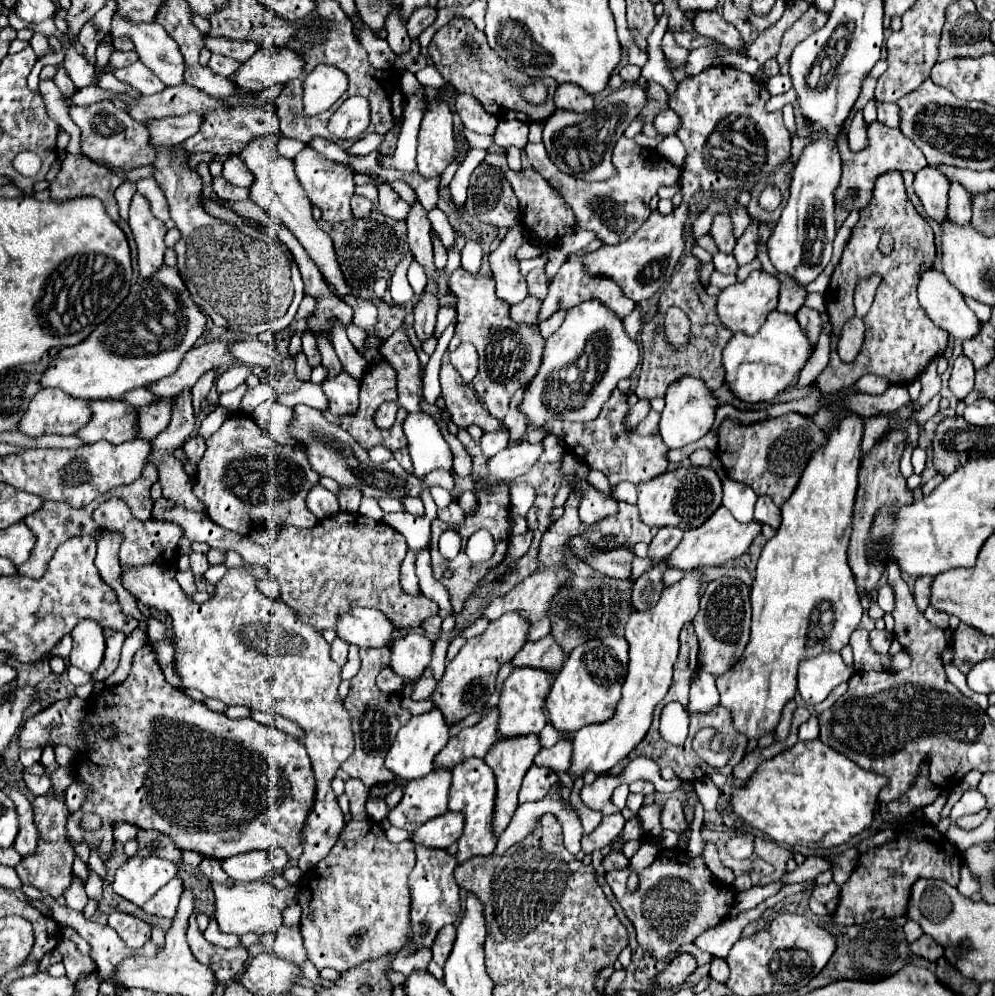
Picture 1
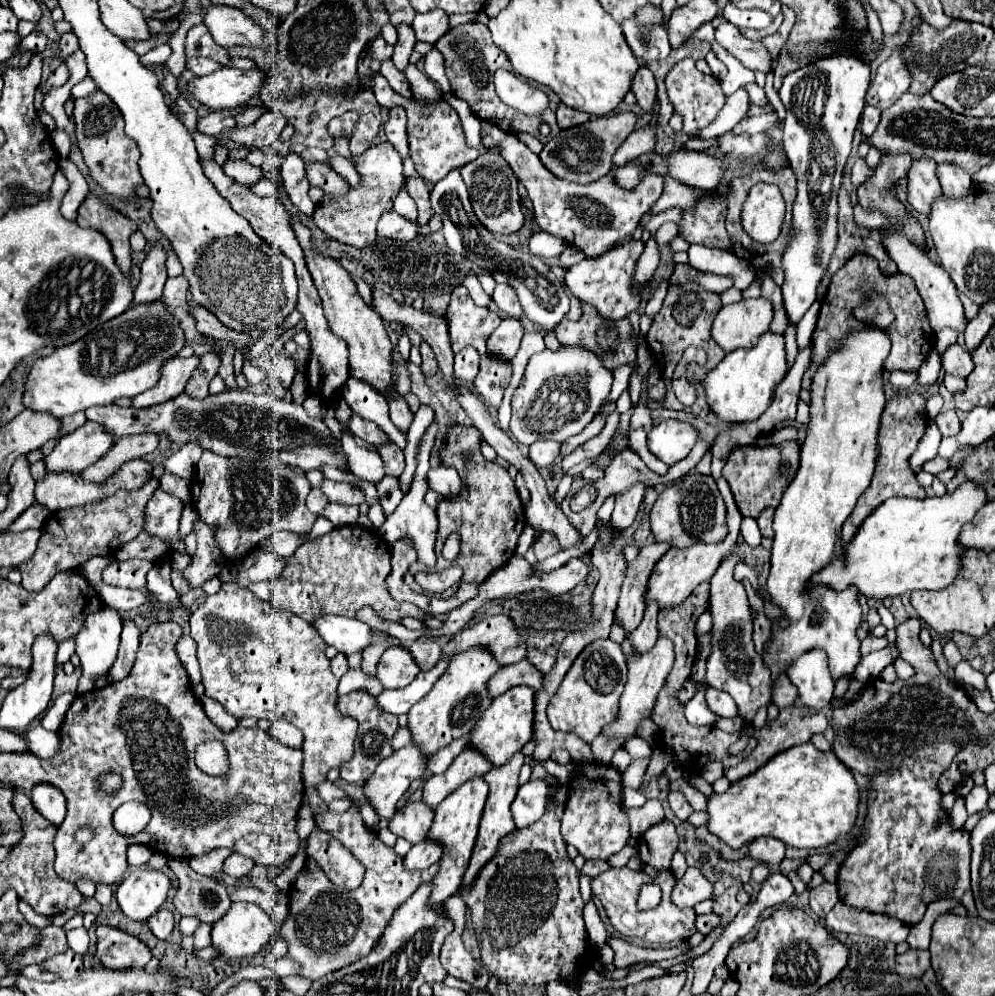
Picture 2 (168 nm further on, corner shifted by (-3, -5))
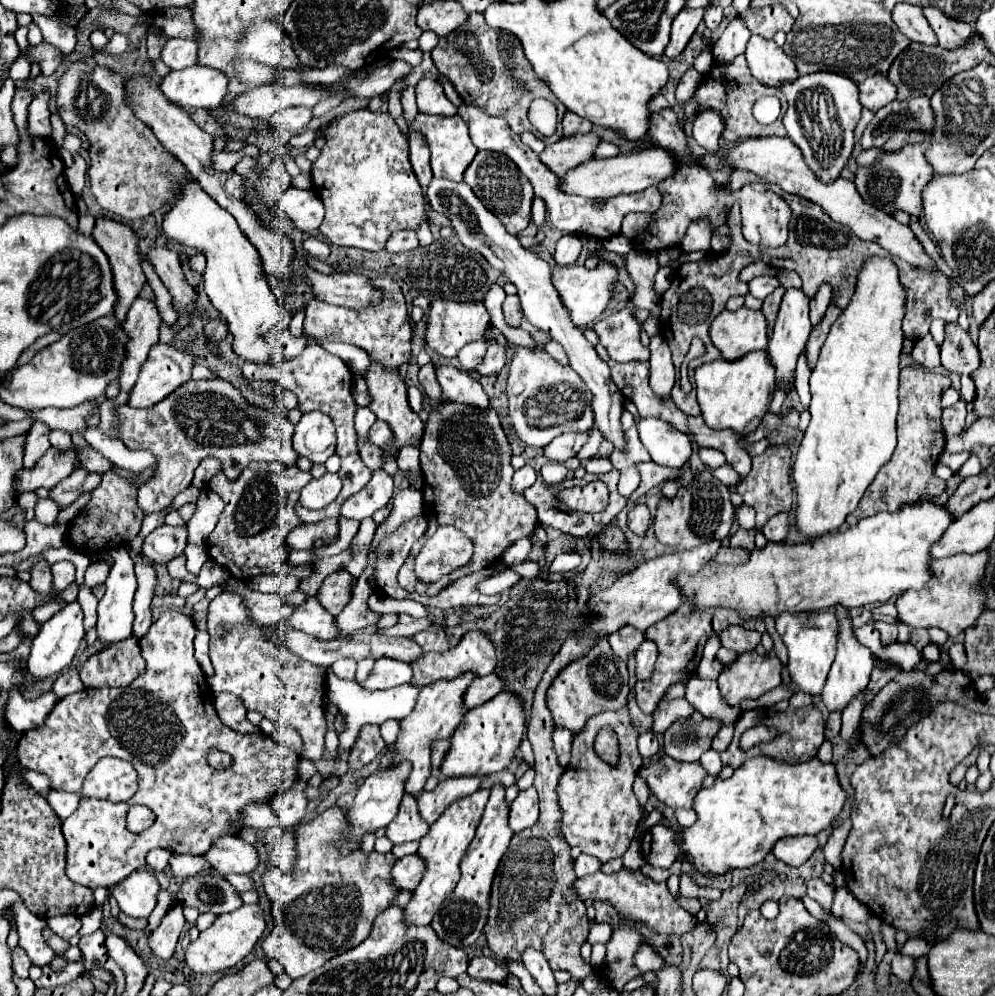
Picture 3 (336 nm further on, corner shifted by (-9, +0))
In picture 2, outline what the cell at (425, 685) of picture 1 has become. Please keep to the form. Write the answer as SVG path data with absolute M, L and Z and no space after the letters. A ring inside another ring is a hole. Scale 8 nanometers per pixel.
M400 727L400 729L396 731L396 737L394 737L392 747L394 747L394 749L400 749L400 747L408 745L410 741L412 741L412 733L410 733L410 729L408 729L408 727Z

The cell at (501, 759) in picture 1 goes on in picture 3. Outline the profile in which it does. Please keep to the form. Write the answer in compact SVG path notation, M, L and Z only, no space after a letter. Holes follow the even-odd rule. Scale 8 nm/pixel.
M494 786L490 792L490 800L486 804L482 822L476 830L474 840L468 844L462 860L460 860L460 880L454 888L454 892L440 904L438 914L432 920L432 928L438 934L440 940L456 946L456 948L470 948L478 936L484 930L484 924L488 920L488 910L490 910L490 890L492 890L492 880L496 874L496 868L502 860L502 856L508 850L508 844L512 840L512 832L508 826L508 804L504 798L506 788Z

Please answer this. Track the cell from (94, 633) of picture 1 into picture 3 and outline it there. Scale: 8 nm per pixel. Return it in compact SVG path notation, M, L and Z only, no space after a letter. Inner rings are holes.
M114 548L110 552L114 566L108 574L106 584L106 594L102 596L102 600L98 602L98 640L104 642L104 646L114 644L116 640L124 640L132 634L132 622L134 622L134 612L132 612L132 600L136 592L136 574L134 574L134 566L130 564L130 556L128 550L122 548ZM132 590L132 592L130 592Z

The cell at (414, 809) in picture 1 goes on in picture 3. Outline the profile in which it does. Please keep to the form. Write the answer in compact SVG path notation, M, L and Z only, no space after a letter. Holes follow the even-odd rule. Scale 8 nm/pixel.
M402 796L396 818L386 826L386 838L392 844L404 844L410 840L420 840L428 832L426 824L422 824L422 816L418 816L418 804L412 796Z

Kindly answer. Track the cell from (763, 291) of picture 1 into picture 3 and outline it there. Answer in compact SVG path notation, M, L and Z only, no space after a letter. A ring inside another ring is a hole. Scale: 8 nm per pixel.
M738 308L736 312L724 310L720 312L714 322L710 324L710 338L712 344L720 350L724 360L738 360L742 356L746 356L748 352L756 352L756 350L764 350L766 348L766 318L762 316L760 310L748 310L748 308Z

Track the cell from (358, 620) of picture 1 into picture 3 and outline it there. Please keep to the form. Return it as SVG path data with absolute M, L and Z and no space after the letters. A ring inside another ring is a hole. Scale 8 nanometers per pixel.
M306 598L292 612L292 616L286 618L286 624L290 628L306 632L318 640L332 640L338 634L334 616L326 608L322 608L322 604L316 598Z

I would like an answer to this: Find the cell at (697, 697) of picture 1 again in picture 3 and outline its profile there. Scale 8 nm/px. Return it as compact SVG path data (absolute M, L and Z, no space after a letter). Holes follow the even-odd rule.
M676 698L676 700L660 700L652 718L654 718L654 726L652 730L658 734L664 734L664 730L674 724L678 718L688 718L692 716L694 708L690 708L690 704L686 704L684 698Z

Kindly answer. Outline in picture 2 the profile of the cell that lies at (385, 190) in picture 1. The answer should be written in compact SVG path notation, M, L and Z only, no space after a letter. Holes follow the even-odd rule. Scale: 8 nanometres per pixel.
M386 211L378 221L378 235L380 237L410 241L416 237L416 233L418 233L418 227L414 225L414 221L402 217L396 211Z

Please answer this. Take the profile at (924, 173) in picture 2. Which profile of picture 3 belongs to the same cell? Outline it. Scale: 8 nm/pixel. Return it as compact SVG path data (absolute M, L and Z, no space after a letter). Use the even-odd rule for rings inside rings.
M926 142L906 144L898 152L882 152L878 162L872 166L860 166L854 174L854 186L862 200L890 216L898 210L918 216L922 212L922 188L926 186L926 180L930 180L930 174L934 174L934 168L930 168L924 158L926 146Z

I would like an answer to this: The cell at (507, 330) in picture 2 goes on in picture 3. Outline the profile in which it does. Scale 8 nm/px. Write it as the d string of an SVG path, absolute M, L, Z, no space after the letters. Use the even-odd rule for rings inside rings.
M490 342L488 352L482 360L482 364L478 364L476 372L480 376L490 376L490 374L498 374L502 370L502 366L506 364L506 348L498 346L496 342Z

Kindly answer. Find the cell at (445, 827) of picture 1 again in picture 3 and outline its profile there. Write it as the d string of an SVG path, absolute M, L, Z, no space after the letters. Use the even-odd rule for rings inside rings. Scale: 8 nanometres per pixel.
M416 854L396 860L392 868L392 884L398 890L414 890L420 878L422 878L422 862L418 860Z

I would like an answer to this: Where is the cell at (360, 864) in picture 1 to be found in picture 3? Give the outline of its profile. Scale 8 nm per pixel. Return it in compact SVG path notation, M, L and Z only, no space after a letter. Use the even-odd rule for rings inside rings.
M332 806L322 814L318 814L316 818L298 824L294 828L296 860L292 864L292 872L282 874L276 866L268 862L262 874L262 886L272 904L272 920L274 920L274 928L270 936L262 942L262 950L268 960L278 960L284 966L284 972L292 980L322 968L322 964L326 964L326 960L330 960L332 956L338 956L358 946L362 940L366 940L374 916L378 916L382 908L388 908L394 896L398 894L398 890L390 884L390 872L396 862L392 854L378 854L378 852L364 854L362 850L358 850L354 856L346 856L346 860L342 860L338 852L330 848L330 840L334 840L334 836L338 836L338 828L342 828L342 816L344 810Z

